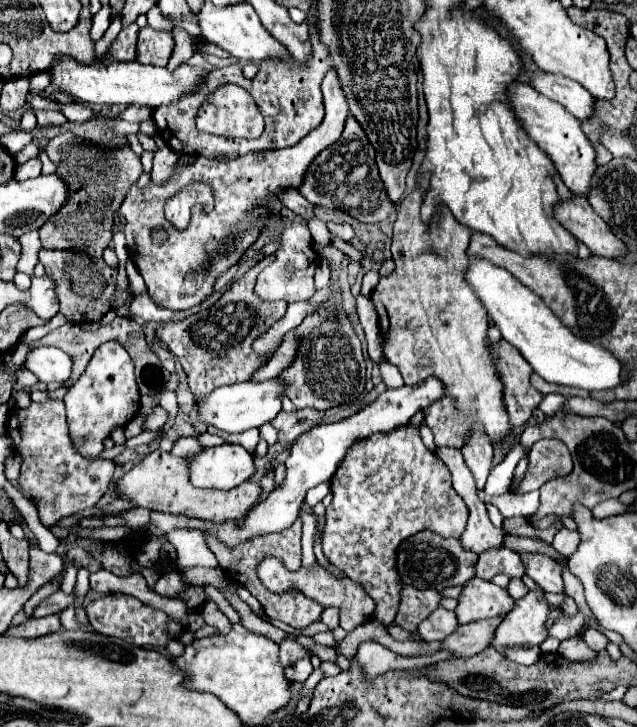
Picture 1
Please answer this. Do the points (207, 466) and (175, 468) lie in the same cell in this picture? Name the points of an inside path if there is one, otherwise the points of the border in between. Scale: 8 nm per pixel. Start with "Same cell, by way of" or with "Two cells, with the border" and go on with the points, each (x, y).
Two cells, with the border (186, 459), (189, 478), (194, 487), (197, 488), (228, 490), (239, 487), (242, 483), (250, 480)

